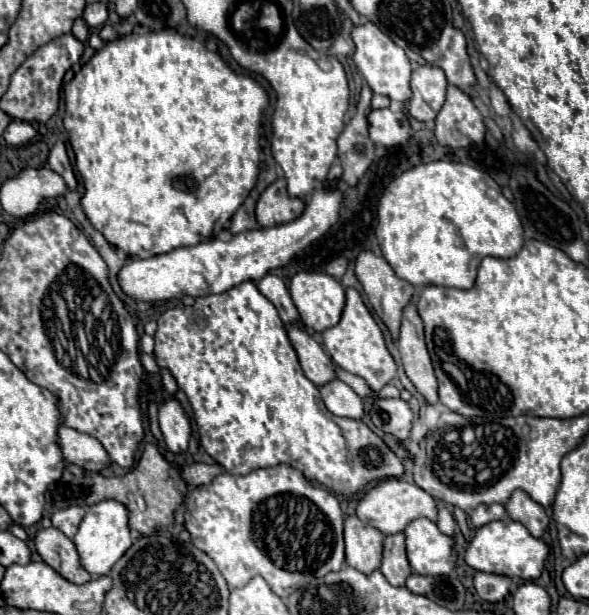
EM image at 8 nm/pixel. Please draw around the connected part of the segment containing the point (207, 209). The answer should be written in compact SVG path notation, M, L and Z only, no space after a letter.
M161 29L151 31L147 35L123 35L113 41L107 41L105 47L95 51L95 55L81 67L79 73L71 79L71 83L65 85L65 129L69 133L71 147L75 151L77 169L85 183L85 195L81 199L81 205L85 209L85 215L89 221L99 229L105 239L115 245L117 249L123 249L131 257L153 257L161 253L169 253L169 249L177 249L181 245L197 245L197 241L205 241L213 235L215 221L223 213L223 221L231 219L231 215L237 211L237 207L245 201L249 191L257 183L259 175L259 125L261 115L265 107L269 105L267 91L249 75L235 73L215 51L209 51L203 43L197 39L185 37L177 33L175 29Z

